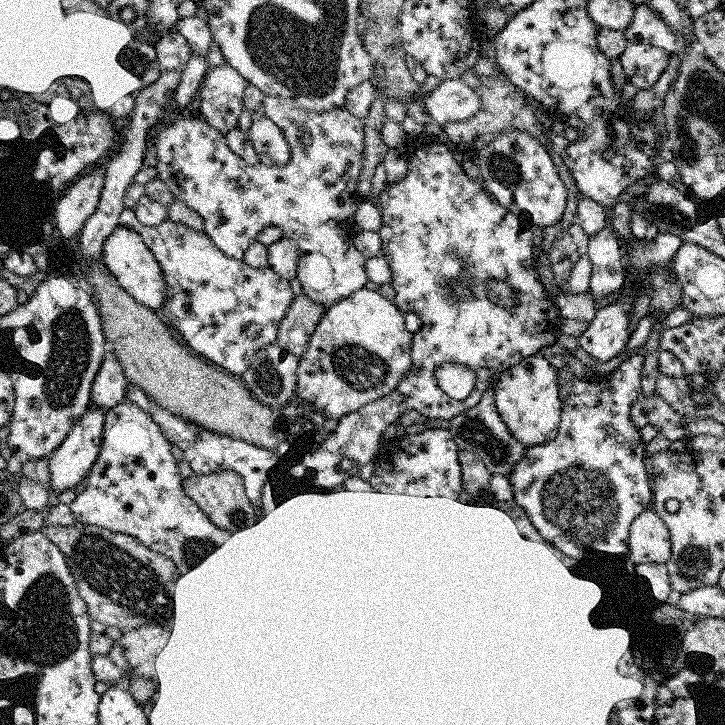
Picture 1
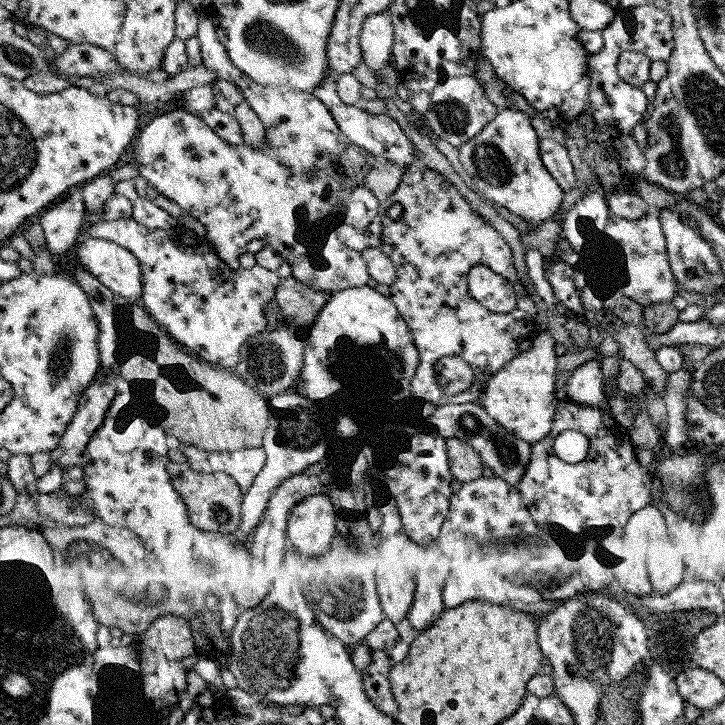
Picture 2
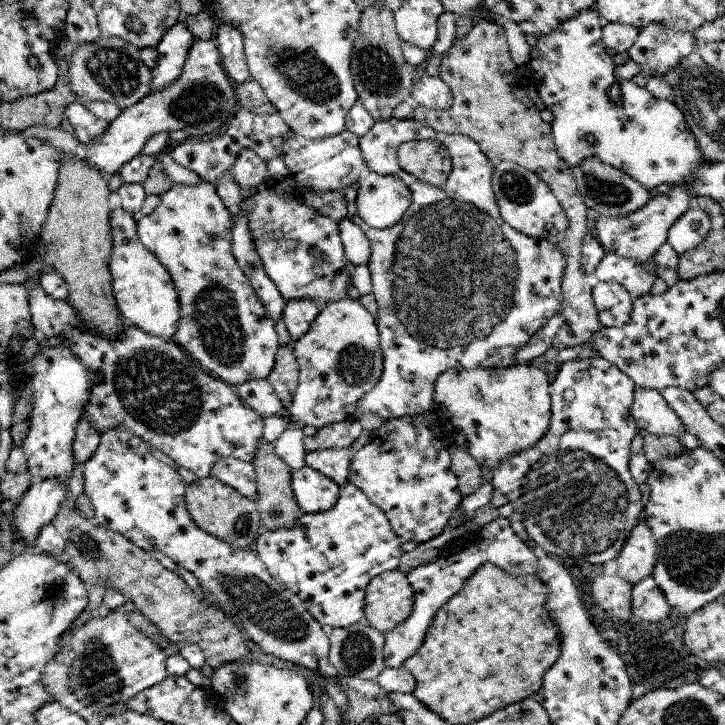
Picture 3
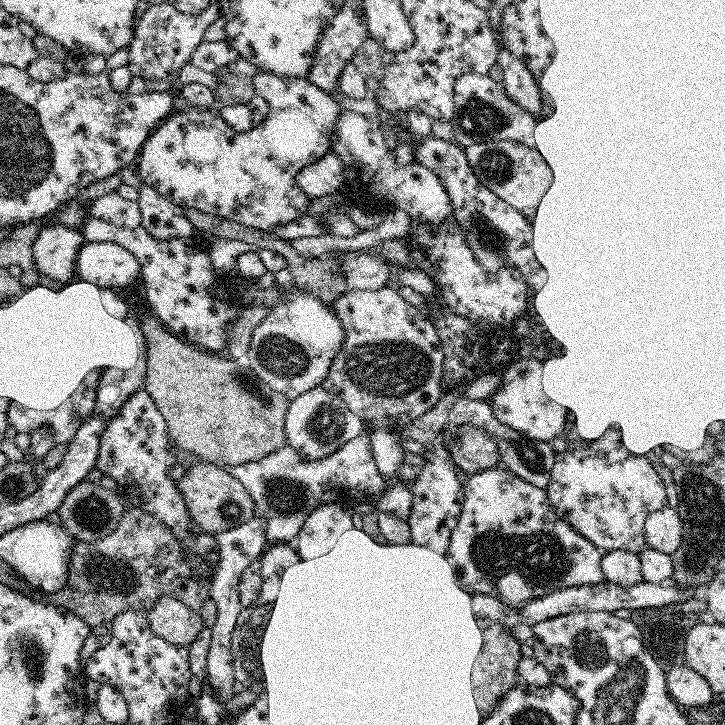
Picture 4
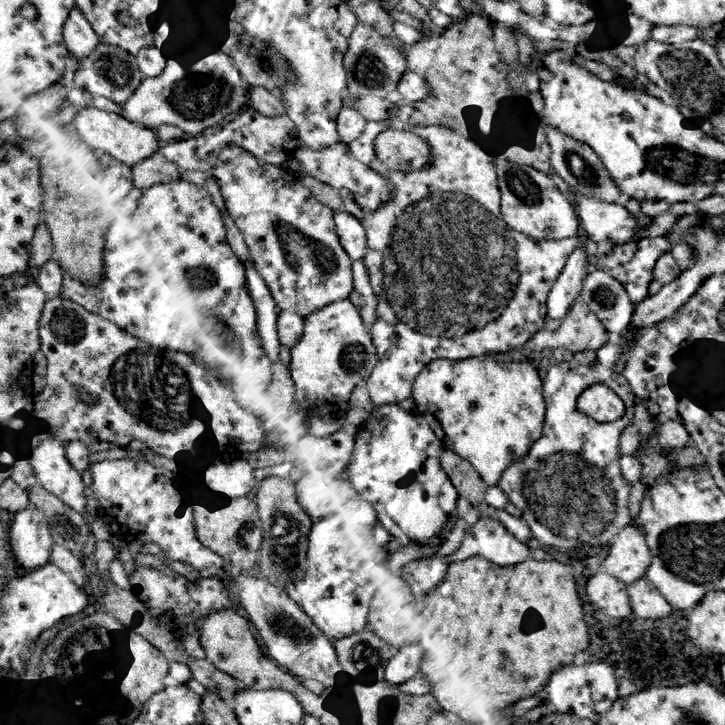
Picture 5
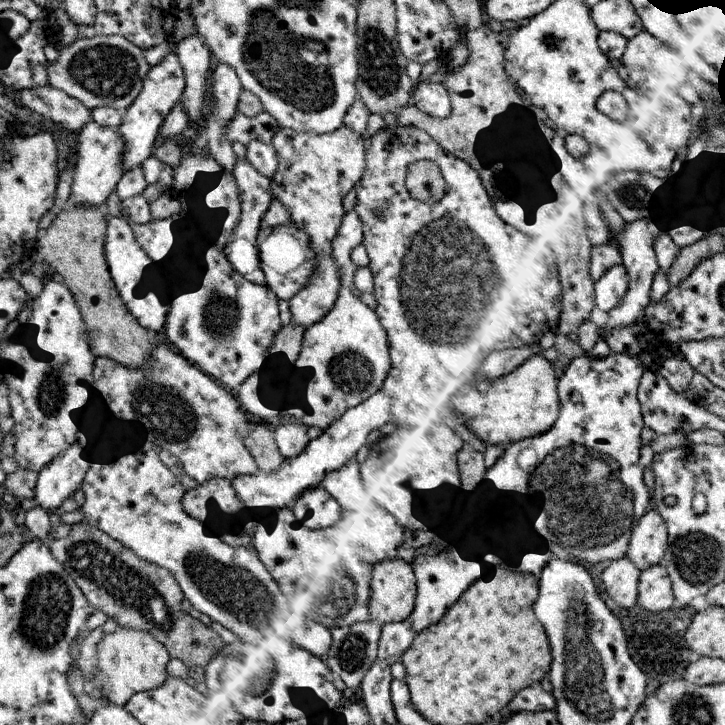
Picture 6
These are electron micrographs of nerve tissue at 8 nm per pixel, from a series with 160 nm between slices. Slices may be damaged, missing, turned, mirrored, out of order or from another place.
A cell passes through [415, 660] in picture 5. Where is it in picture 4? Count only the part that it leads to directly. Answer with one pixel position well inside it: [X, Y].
[509, 529]

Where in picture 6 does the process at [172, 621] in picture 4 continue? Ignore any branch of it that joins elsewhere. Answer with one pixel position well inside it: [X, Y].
[130, 662]

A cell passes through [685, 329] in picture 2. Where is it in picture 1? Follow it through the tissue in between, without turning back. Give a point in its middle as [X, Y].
[583, 491]

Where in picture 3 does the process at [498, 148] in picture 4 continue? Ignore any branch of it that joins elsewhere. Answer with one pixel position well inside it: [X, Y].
[527, 202]

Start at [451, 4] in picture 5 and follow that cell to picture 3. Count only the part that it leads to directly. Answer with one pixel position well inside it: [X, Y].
[416, 21]

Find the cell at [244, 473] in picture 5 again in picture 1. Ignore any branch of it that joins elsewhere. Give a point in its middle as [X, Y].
[445, 239]

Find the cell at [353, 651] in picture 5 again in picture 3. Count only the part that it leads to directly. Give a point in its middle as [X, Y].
[357, 651]

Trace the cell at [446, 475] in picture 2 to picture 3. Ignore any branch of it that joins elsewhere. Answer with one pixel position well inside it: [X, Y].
[407, 471]

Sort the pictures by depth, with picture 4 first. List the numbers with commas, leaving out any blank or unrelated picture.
4, 2, 1, 6, 3, 5

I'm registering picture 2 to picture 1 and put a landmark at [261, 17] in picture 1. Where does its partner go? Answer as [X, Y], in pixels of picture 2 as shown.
[251, 17]

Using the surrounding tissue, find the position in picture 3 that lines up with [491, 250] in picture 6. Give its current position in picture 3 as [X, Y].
[494, 244]

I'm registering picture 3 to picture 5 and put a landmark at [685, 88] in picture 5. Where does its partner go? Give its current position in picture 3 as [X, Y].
[690, 94]

